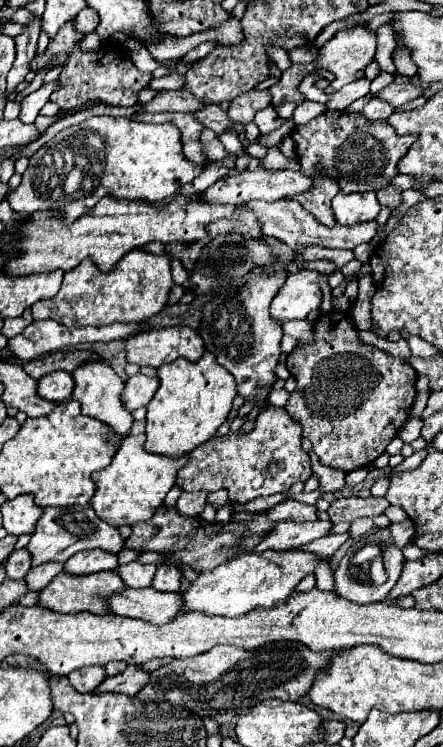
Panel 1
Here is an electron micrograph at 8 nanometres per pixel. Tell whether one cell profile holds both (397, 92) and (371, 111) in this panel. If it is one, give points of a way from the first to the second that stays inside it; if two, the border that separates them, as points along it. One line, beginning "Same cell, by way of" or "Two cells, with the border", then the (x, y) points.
Two cells, with the border (377, 96), (378, 99), (384, 100), (386, 103), (392, 104), (395, 108)

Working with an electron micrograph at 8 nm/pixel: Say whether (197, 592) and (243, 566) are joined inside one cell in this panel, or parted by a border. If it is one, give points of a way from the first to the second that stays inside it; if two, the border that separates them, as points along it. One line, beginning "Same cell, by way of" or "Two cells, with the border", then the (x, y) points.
Same cell, by way of (210, 595)

